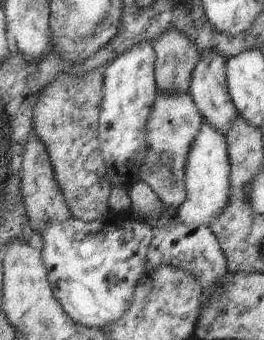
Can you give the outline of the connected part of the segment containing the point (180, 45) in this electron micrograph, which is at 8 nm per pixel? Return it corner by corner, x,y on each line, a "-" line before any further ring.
164,30
151,43
155,60
155,88
164,94
187,92
190,74
198,60
196,46
180,30

